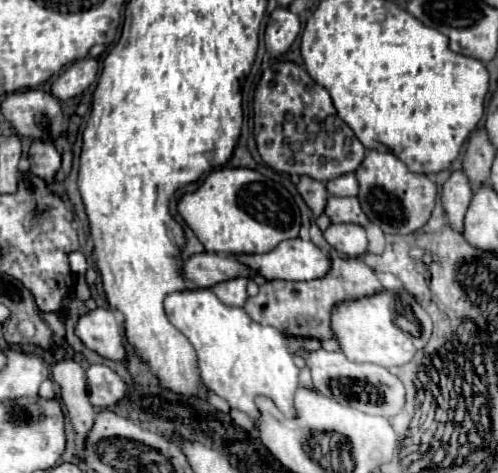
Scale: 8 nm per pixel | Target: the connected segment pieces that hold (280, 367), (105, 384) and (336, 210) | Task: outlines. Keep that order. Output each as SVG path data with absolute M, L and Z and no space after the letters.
M185 289L185 291L175 291L167 295L165 299L165 313L169 321L189 339L189 343L195 347L197 353L197 365L199 365L199 375L205 383L207 389L223 397L231 409L239 409L247 413L251 419L259 417L259 411L253 403L255 395L265 395L275 401L275 405L287 415L295 415L293 407L293 395L299 387L299 369L293 363L293 357L289 355L285 347L285 335L277 331L275 327L265 327L255 323L243 307L229 307L223 301L215 297L211 289Z
M89 365L87 387L91 405L97 409L111 409L125 399L125 391L129 389L129 385L107 365Z
M329 197L325 213L329 215L331 223L357 223L363 227L369 223L355 197Z

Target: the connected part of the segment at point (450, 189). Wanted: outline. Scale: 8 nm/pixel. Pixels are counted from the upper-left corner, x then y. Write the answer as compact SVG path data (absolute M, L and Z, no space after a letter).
M453 171L451 177L445 181L441 191L441 203L449 217L449 223L455 231L463 231L463 215L469 207L473 193L471 183L463 171Z

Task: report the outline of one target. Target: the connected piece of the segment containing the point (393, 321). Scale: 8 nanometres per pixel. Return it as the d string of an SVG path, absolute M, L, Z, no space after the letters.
M387 289L377 291L377 295L367 295L367 297L361 297L361 299L345 299L341 303L337 303L337 307L333 307L331 327L333 327L335 341L339 343L341 351L345 353L345 357L349 361L375 363L375 365L381 365L381 367L405 365L407 361L411 361L415 351L425 347L425 343L427 343L427 339L431 335L431 319L419 307L415 297L411 293L407 293L407 291L395 293L395 291L387 291Z

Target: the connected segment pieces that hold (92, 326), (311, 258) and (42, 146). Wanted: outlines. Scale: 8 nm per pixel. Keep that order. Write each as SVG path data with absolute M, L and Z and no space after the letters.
M95 309L83 315L77 323L75 333L79 339L95 353L111 361L125 361L127 347L125 347L125 333L117 323L113 311L109 309Z
M299 237L281 241L273 251L261 255L237 255L237 261L265 279L311 281L329 271L329 255L311 241Z
M37 139L37 141L31 143L29 161L31 161L33 175L37 175L37 177L45 179L47 183L51 183L53 175L61 167L61 153L55 149L53 143Z

